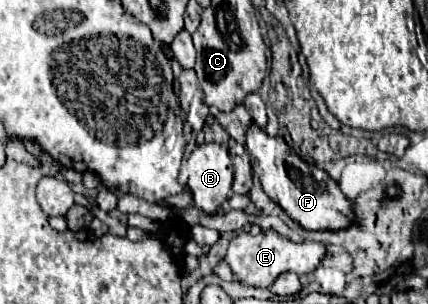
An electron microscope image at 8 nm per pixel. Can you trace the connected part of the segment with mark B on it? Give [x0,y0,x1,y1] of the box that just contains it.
[179,143,233,215]

